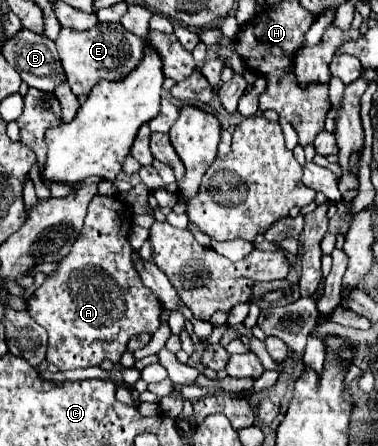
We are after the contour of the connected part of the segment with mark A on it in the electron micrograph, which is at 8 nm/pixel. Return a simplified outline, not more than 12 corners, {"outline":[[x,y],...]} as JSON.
{"outline":[[95,196],[27,300],[59,370],[119,362],[163,310],[131,212]]}

